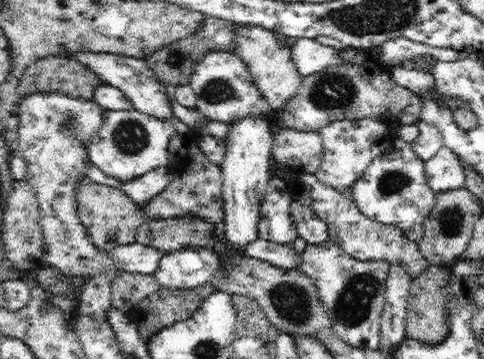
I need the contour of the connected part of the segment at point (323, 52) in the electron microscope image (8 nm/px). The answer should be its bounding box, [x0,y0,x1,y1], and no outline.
[291,38,352,77]

